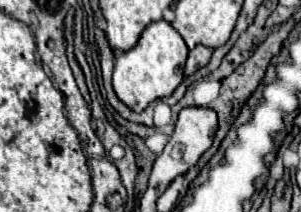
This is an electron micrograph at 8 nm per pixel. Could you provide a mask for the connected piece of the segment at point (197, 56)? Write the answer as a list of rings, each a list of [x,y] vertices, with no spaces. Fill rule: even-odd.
[[[196,46],[194,50],[190,50],[184,66],[184,76],[192,76],[196,70],[204,68],[210,62],[210,56],[212,56],[212,50],[206,46]]]

